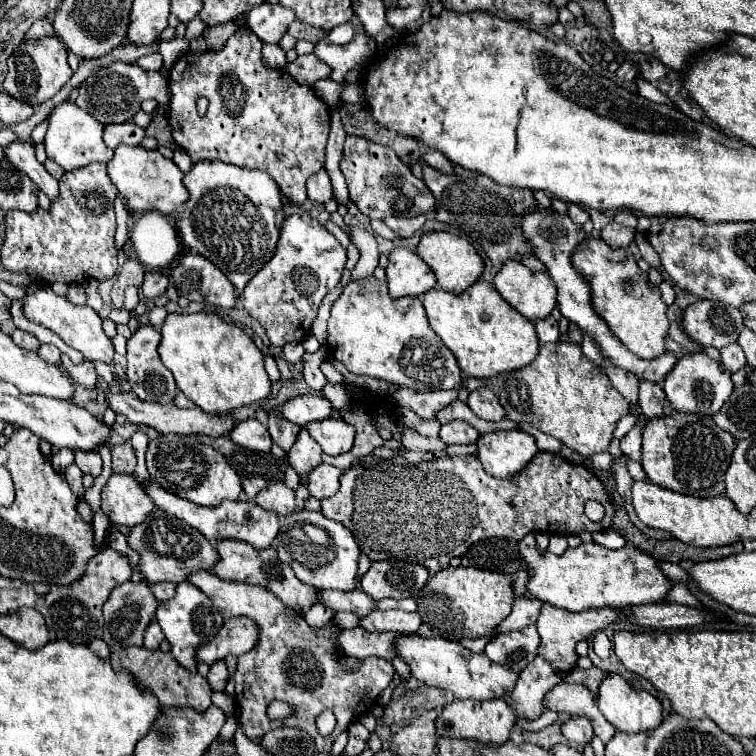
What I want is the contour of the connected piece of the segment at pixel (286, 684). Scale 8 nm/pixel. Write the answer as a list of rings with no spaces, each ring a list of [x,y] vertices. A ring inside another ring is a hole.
[[[197,572],[189,576],[197,588],[201,588],[219,612],[225,618],[231,616],[247,616],[259,626],[259,640],[255,648],[247,654],[237,656],[237,670],[235,670],[235,704],[239,710],[239,720],[243,732],[249,740],[259,742],[265,732],[283,728],[283,724],[303,730],[315,742],[315,750],[321,754],[331,754],[331,746],[335,738],[347,730],[347,726],[359,718],[363,712],[369,710],[381,696],[381,692],[391,684],[395,668],[389,660],[383,658],[363,658],[359,668],[347,670],[341,664],[343,650],[339,646],[339,632],[343,630],[335,620],[331,620],[323,628],[313,628],[307,624],[303,614],[295,612],[293,608],[285,606],[273,592],[253,584],[239,584],[227,582],[215,576],[213,572]],[[271,700],[285,700],[297,708],[297,716],[287,720],[267,720],[267,706]],[[325,708],[331,708],[337,726],[331,736],[323,738],[317,732],[315,718]]]

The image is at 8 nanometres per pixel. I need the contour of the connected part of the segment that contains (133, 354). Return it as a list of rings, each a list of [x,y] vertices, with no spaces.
[[[151,324],[139,326],[135,330],[135,334],[127,340],[127,380],[131,384],[133,394],[143,400],[143,402],[157,402],[157,404],[171,404],[175,398],[175,378],[171,374],[169,368],[163,366],[163,362],[159,360],[157,354],[157,346],[159,346],[161,334],[159,330],[155,330]]]

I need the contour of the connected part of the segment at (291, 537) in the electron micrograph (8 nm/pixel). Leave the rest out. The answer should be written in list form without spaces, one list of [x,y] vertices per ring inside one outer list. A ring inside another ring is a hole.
[[[295,512],[285,516],[285,524],[273,542],[279,558],[283,558],[295,572],[295,576],[317,590],[355,590],[357,588],[357,560],[359,546],[353,534],[339,522],[325,518],[321,512]],[[291,518],[291,520],[289,520]],[[309,528],[311,530],[309,530]]]

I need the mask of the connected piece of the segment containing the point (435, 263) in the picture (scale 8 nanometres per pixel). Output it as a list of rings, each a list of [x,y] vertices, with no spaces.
[[[449,232],[425,234],[417,246],[417,256],[421,256],[421,260],[425,260],[431,266],[431,270],[437,276],[437,284],[451,294],[463,294],[483,274],[483,260],[475,252],[475,248],[465,238]]]

